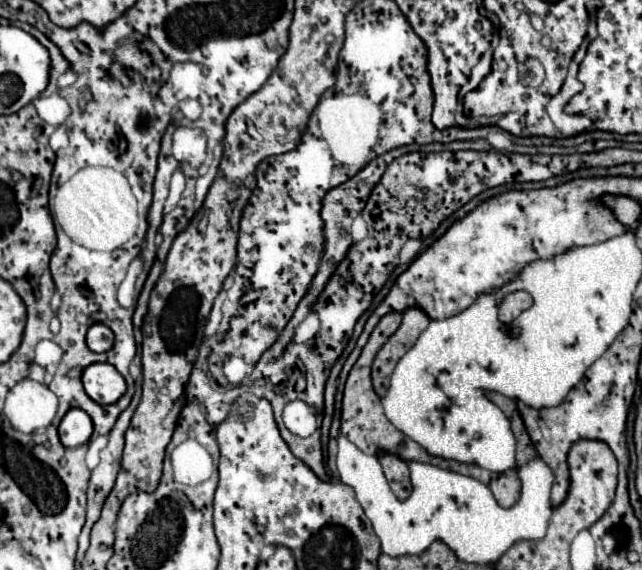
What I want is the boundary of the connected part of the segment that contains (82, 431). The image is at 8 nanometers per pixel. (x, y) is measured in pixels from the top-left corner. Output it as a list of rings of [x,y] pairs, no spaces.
[[[69,409],[67,415],[61,419],[59,437],[65,447],[79,447],[89,441],[93,433],[91,417],[81,409]]]

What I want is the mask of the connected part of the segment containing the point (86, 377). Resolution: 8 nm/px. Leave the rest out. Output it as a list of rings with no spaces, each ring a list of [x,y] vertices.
[[[93,363],[83,371],[83,387],[93,401],[111,405],[125,393],[125,379],[113,365]]]

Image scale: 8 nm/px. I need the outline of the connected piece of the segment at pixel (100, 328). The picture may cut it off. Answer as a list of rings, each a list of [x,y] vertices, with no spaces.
[[[93,323],[87,331],[87,347],[95,353],[109,351],[113,347],[113,331],[103,323]]]

